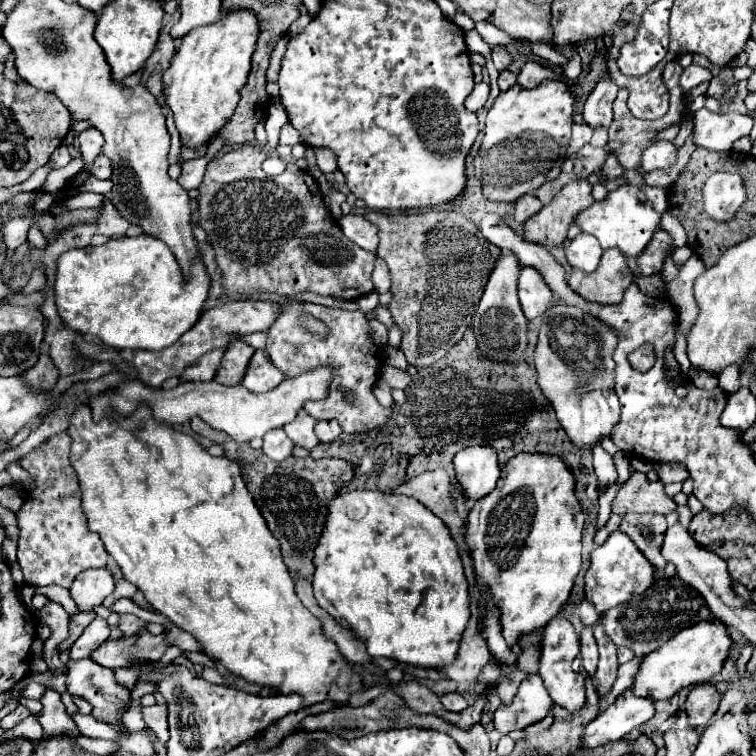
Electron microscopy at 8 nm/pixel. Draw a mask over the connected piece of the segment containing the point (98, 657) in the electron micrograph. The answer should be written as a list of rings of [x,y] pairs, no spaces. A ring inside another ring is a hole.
[[[149,631],[141,633],[141,637],[133,637],[133,641],[105,641],[91,659],[109,669],[129,667],[133,661],[159,661],[165,649],[171,647],[167,643],[165,633],[151,635]]]

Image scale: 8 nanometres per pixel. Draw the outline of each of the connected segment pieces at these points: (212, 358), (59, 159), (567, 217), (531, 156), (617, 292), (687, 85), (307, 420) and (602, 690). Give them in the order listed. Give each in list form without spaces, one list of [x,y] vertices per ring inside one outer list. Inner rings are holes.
[[[215,349],[205,353],[197,363],[193,363],[185,373],[181,375],[183,381],[211,381],[215,377],[215,371],[225,355],[225,349]]]
[[[61,145],[61,147],[51,155],[51,159],[55,161],[55,169],[59,169],[59,167],[65,167],[65,165],[71,161],[71,155],[69,155],[67,147]]]
[[[575,179],[567,183],[549,205],[535,213],[525,223],[525,239],[541,245],[561,245],[567,237],[567,229],[573,217],[593,203],[591,183],[587,179]]]
[[[545,79],[533,89],[521,89],[513,85],[507,91],[501,91],[493,101],[493,107],[487,113],[483,143],[475,157],[475,177],[483,183],[483,195],[491,201],[515,201],[525,193],[537,191],[543,183],[553,181],[559,175],[559,169],[553,171],[555,161],[565,157],[565,149],[571,137],[573,127],[573,95],[563,81]]]
[[[607,249],[593,273],[573,269],[569,275],[569,285],[587,301],[611,305],[621,303],[623,291],[633,283],[633,279],[635,275],[627,265],[625,255],[619,249]]]
[[[689,65],[687,69],[683,69],[681,73],[681,79],[679,79],[679,85],[681,89],[687,93],[691,87],[697,87],[699,83],[705,83],[705,81],[711,81],[711,71],[705,69],[705,67],[699,67],[699,65]]]
[[[303,411],[301,415],[297,415],[295,421],[291,421],[291,423],[285,425],[285,433],[289,435],[289,439],[291,439],[295,445],[305,447],[305,449],[311,451],[311,449],[319,443],[319,439],[317,439],[315,433],[313,433],[315,423],[317,423],[317,421]]]
[[[597,623],[595,625],[595,637],[597,637],[597,645],[599,645],[599,665],[597,665],[597,671],[593,675],[593,681],[595,681],[595,687],[597,687],[597,693],[599,697],[607,697],[611,693],[611,687],[617,679],[617,647],[615,643],[605,635],[603,627]]]

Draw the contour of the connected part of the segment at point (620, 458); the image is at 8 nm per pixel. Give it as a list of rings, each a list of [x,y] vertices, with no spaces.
[[[617,451],[617,453],[613,455],[613,463],[615,463],[615,469],[617,469],[617,473],[619,473],[617,483],[627,481],[627,477],[631,475],[631,473],[629,473],[629,455],[627,455],[627,453]]]

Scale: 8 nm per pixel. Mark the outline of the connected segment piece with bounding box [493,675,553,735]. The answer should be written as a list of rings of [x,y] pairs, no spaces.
[[[531,675],[529,679],[525,679],[519,685],[519,691],[517,691],[513,703],[501,705],[495,711],[493,727],[501,735],[507,735],[515,729],[525,729],[527,725],[541,721],[549,713],[551,705],[553,705],[553,701],[551,701],[549,693],[545,691],[541,677]]]

